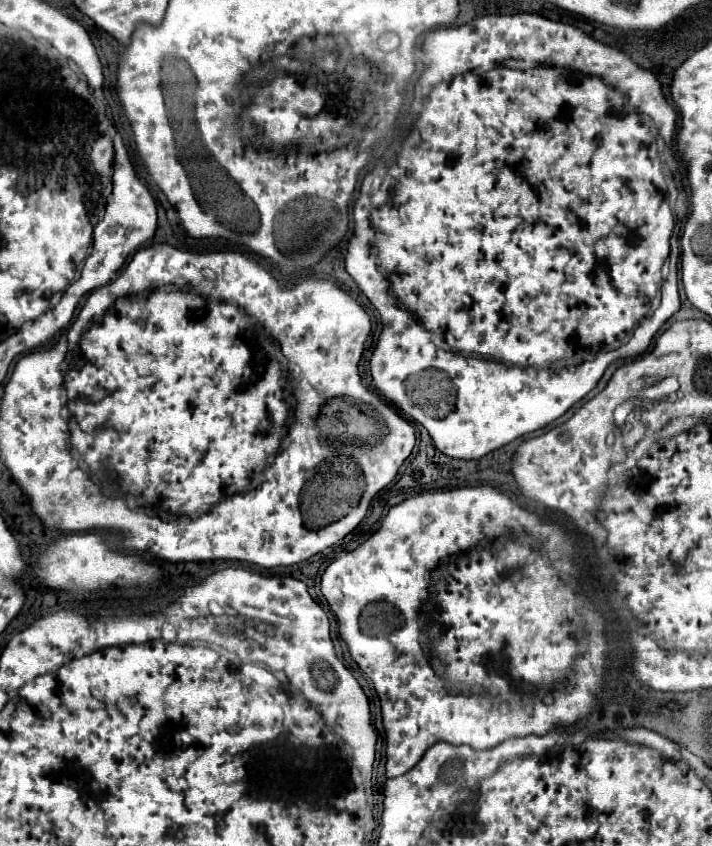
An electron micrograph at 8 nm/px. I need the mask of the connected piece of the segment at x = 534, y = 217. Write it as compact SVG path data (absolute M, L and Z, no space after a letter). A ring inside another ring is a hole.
M513 14L513 16L481 16L481 18L475 18L475 20L473 20L473 22L469 22L469 24L465 24L465 26L453 26L453 28L439 28L439 30L431 30L431 32L429 32L429 34L427 34L427 38L425 38L425 42L423 42L423 48L421 48L421 56L423 56L423 62L425 62L425 72L423 72L423 76L421 76L421 80L419 80L419 82L417 82L417 92L421 92L421 94L427 94L427 92L429 92L429 90L431 90L431 88L433 88L433 86L435 86L435 88L433 88L433 90L431 90L431 94L429 94L429 96L427 96L427 100L425 100L425 108L423 108L423 112L421 112L421 116L419 116L419 122L417 122L417 132L413 132L413 134L411 134L411 136L409 136L409 138L407 138L407 142L405 142L405 144L403 144L403 150L401 150L401 154L399 154L399 156L397 156L397 159L396 159L396 160L397 160L397 161L396 161L396 163L395 163L395 164L394 164L394 165L393 165L393 166L391 166L391 167L390 167L390 168L392 168L392 169L391 169L391 170L390 170L390 172L389 172L389 173L388 173L388 175L386 175L386 176L385 176L385 178L384 178L384 180L383 180L383 182L382 182L382 184L381 184L381 186L380 186L380 188L379 188L379 190L378 190L378 191L377 191L377 192L375 192L375 193L374 193L374 194L373 194L373 206L375 206L375 208L373 208L373 210L371 210L371 192L373 192L373 188L375 188L375 182L377 182L377 178L379 178L379 172L375 172L375 170L373 170L373 172L371 172L371 174L367 174L367 176L365 176L365 180L363 180L363 186L361 186L361 196L359 196L359 198L357 198L357 202L355 202L355 212L353 212L353 216L355 216L355 232L353 232L353 238L351 238L351 240L349 240L349 248L347 248L347 256L345 256L345 268L347 268L347 272L349 272L349 274L351 274L351 278L353 278L353 280L355 280L355 282L357 282L357 286L359 286L359 288L361 288L361 290L363 290L363 294L365 294L365 296L367 296L367 298L369 298L369 300L371 300L371 304L373 304L373 306L375 306L375 308L377 308L377 310L379 310L379 314L381 314L381 324L383 324L383 330L381 330L381 336L379 336L379 342L377 342L377 346L375 346L375 350L373 350L373 356L371 356L371 376L373 376L373 384L375 384L375 386L377 386L377 388L379 388L379 390L381 390L381 392L383 392L383 396L385 396L385 398L387 398L387 400L389 400L389 402L393 402L393 404L395 404L395 406L397 406L397 408L399 408L399 410L401 410L401 412L403 412L403 414L407 414L407 416L409 416L409 418L413 418L413 420L415 420L415 422L419 422L419 424L423 424L423 426L425 426L425 428L427 428L427 432L429 432L429 436L431 436L431 438L433 438L433 442L435 442L435 446L437 446L437 448L439 448L439 450L441 450L441 452L443 452L443 454L447 454L447 456L451 456L451 458L463 458L463 460L471 460L471 458L481 458L481 456L485 456L485 454L489 454L489 452L493 452L493 450L497 450L497 448L501 448L501 446L505 446L505 444L509 444L509 442L513 442L513 440L517 440L517 438L519 438L519 436L523 436L523 434L529 434L529 432L535 432L535 430L539 430L539 428L545 428L545 426L547 426L547 424L551 424L551 422L553 422L553 420L557 420L557 418L559 418L559 416L563 416L563 414L565 414L565 412L567 412L567 410L569 410L569 408L571 408L571 406L573 406L573 404L575 404L575 402L579 402L579 400L581 400L581 398L585 398L585 396L587 396L587 394L589 394L589 392L591 392L591 390L593 390L593 388L595 388L595 386L597 386L597 382L599 382L599 378L601 378L601 376L603 376L603 372L605 372L605 368L607 368L607 366L609 366L609 364L611 364L611 362L613 362L613 360L617 360L617 358L631 358L631 359L633 359L633 358L636 358L636 357L637 357L637 356L639 356L639 354L641 354L641 352L645 352L645 350L647 350L647 346L649 346L649 344L651 344L651 338L653 338L653 336L655 336L655 334L657 334L657 330L659 330L659 328L661 328L661 326L663 326L663 324L665 324L665 322L667 322L667 320L669 320L669 318L671 318L671 316L673 316L673 314L675 314L675 312L677 312L677 310L679 310L679 294L677 294L677 282L679 282L679 278L677 278L677 274L678 274L678 264L679 264L679 260L680 260L680 253L681 253L681 249L680 249L680 246L679 246L679 242L678 242L678 241L679 241L679 236L680 236L680 230L681 230L681 228L680 228L680 226L681 226L681 223L684 223L684 222L685 222L685 221L686 221L686 217L687 217L687 214L688 214L688 211L689 211L689 203L688 203L688 196L687 196L687 194L686 194L686 189L685 189L685 185L684 185L684 183L683 183L683 184L681 184L681 186L679 186L679 184L678 184L678 182L673 182L673 181L672 181L672 182L665 182L665 178L663 178L663 174L661 174L661 165L667 165L667 168L669 168L669 170L671 170L671 172L673 172L673 174L675 174L675 172L677 172L677 168L679 168L679 163L678 163L678 162L679 162L679 159L678 159L678 156L677 156L677 152L676 152L676 150L675 150L675 145L674 145L674 144L671 144L671 142L673 142L673 132L675 132L675 120L677 120L677 112L675 112L675 110L673 110L673 106L671 106L671 104L667 104L667 100L665 100L665 96L663 96L663 94L661 94L661 84L659 84L659 82L657 82L657 78L655 78L655 76L653 76L653 74L651 74L651 72L649 72L649 70L643 70L643 68L639 68L639 66L637 66L637 64L635 64L635 62L633 62L633 60L631 60L631 58L629 58L629 56L625 56L625 54L623 54L623 52L617 52L617 50L613 50L613 47L610 47L610 46L605 46L605 44L601 44L601 42L597 42L597 40L593 40L593 38L589 38L589 36L587 36L587 34L585 34L585 32L581 32L581 30L579 30L579 28L575 28L575 26L571 26L571 24L563 24L563 22L553 22L553 20L547 20L547 18L543 18L543 16L537 16L537 14ZM511 58L515 58L515 60L535 60L535 62L537 62L537 64L547 64L547 66L537 66L537 68L531 68L531 70L511 70L511 68L505 68L505 66L499 66L499 64L503 64L503 60L511 60ZM487 66L491 66L491 68L493 68L493 66L497 66L497 68L493 68L493 70L491 70L491 72L485 72L485 69L486 69L486 68L487 68ZM371 226L373 226L373 228L375 228L375 230L377 230L377 248L379 248L379 256L377 256L377 250L375 250L375 230L371 230ZM669 266L671 266L671 272L669 272L669 276L667 276L667 282L663 282L663 277L662 277L662 274L661 274L661 268L667 268L667 267L668 267L668 268L669 268ZM657 290L659 290L659 292L660 292L660 295L661 295L661 302L660 302L660 305L659 305L659 308L657 308L657 310L655 310L655 314L653 314L653 316L651 316L651 318L649 318L649 320L647 320L647 318L645 318L645 316L647 316L647 312L649 312L649 308L651 308L651 300L653 300L653 299L654 299L654 298L655 298L655 294L657 294ZM431 332L433 332L433 334L441 334L441 336L443 336L443 338L445 338L445 340L447 340L447 342L449 342L449 350L451 350L451 352L449 352L449 350L443 350L443 348L439 348L439 346L435 346L435 344L433 344L433 340L431 340ZM589 354L593 354L593 356L595 356L595 358L593 358L593 360L583 360L583 356L589 356ZM549 360L551 360L551 362L557 362L557 364L573 364L573 366L565 366L565 368L561 368L561 370L555 370L555 368L543 368L543 366L545 366L545 364L547 364L547 362L549 362Z

